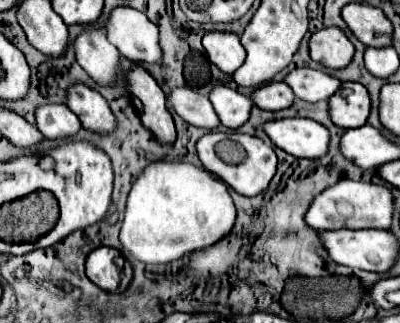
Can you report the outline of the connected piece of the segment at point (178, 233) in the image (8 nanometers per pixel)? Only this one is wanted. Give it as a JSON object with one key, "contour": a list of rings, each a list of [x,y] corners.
{"contour":[[[153,161],[139,173],[137,181],[133,183],[127,195],[125,219],[121,227],[121,245],[143,263],[171,263],[187,253],[211,247],[213,243],[223,239],[227,231],[231,231],[233,223],[235,223],[235,205],[223,181],[211,177],[209,171],[195,167],[193,163]]]}

